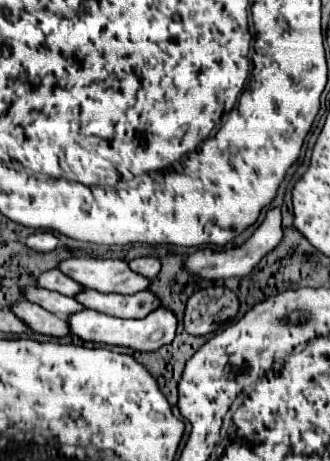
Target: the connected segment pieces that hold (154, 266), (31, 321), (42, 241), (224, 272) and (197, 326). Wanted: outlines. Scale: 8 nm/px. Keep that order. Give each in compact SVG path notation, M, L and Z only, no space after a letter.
M139 257L139 259L133 259L129 261L129 267L135 271L135 273L141 273L149 279L155 279L159 269L161 269L161 263L157 257Z
M19 301L19 303L15 303L11 307L11 311L21 321L25 321L31 327L31 331L37 331L37 333L43 333L43 335L51 335L51 337L67 337L69 335L67 321L59 319L57 315L49 313L47 309L35 305L35 303Z
M37 231L33 235L27 237L27 247L35 249L35 251L53 251L59 243L59 239L51 233L51 231Z
M277 207L269 209L265 213L263 223L253 231L253 235L239 247L233 249L199 249L195 251L189 259L187 259L187 269L203 279L227 279L227 277L243 277L247 273L251 273L251 269L273 249L281 243L283 233L281 233L281 213Z
M205 287L191 295L185 309L185 329L191 335L207 335L217 323L229 321L239 311L237 295L227 287Z

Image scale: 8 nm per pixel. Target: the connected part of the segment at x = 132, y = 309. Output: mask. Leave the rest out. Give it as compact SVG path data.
M85 289L75 299L87 309L95 309L123 319L143 319L147 313L159 307L159 297L155 297L151 291L141 291L135 295L117 295Z

